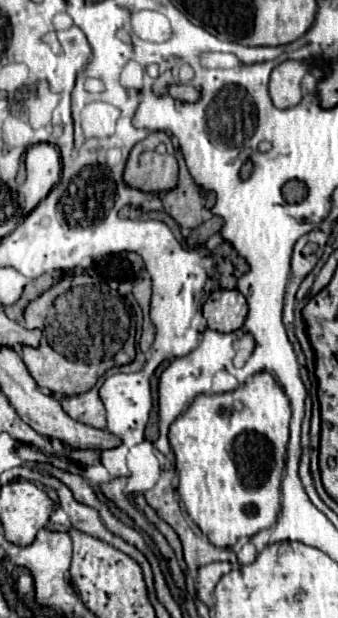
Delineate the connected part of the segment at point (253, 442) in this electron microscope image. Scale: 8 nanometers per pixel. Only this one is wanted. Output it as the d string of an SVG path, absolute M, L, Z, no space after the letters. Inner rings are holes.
M266 371L230 393L198 395L188 411L172 423L168 439L176 455L180 501L216 547L232 547L238 539L252 537L276 523L288 423L288 397ZM234 401L242 401L244 409L234 411Z

